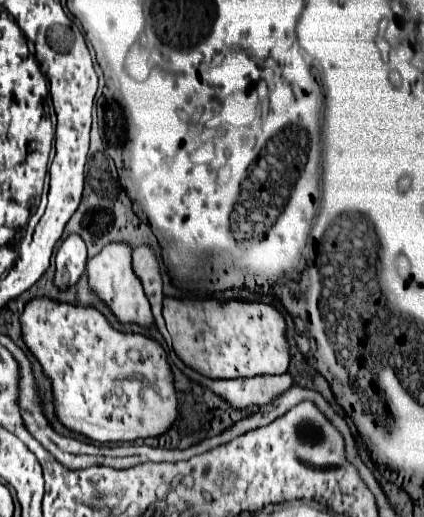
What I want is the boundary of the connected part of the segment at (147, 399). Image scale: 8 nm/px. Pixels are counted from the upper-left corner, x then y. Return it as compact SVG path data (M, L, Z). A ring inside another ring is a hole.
M45 297L27 303L23 315L23 339L31 353L39 359L47 377L53 383L55 409L61 423L93 441L115 443L135 441L145 437L157 437L165 433L177 417L177 397L173 387L173 375L167 365L165 351L159 343L143 335L127 335L115 331L107 319L93 307L75 307L67 303L55 303ZM129 351L139 351L139 361L129 359Z

